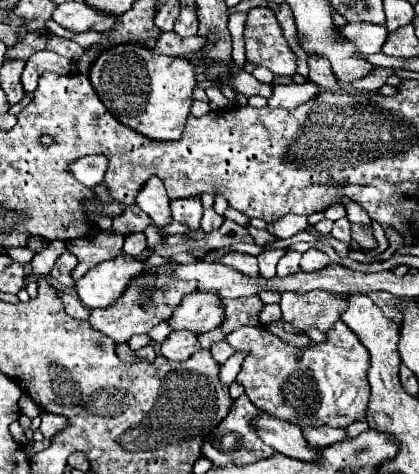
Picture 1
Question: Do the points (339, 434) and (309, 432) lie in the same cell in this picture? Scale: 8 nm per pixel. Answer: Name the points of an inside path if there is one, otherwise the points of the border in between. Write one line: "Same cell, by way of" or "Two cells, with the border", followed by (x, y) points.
Same cell, by way of (322, 439)

